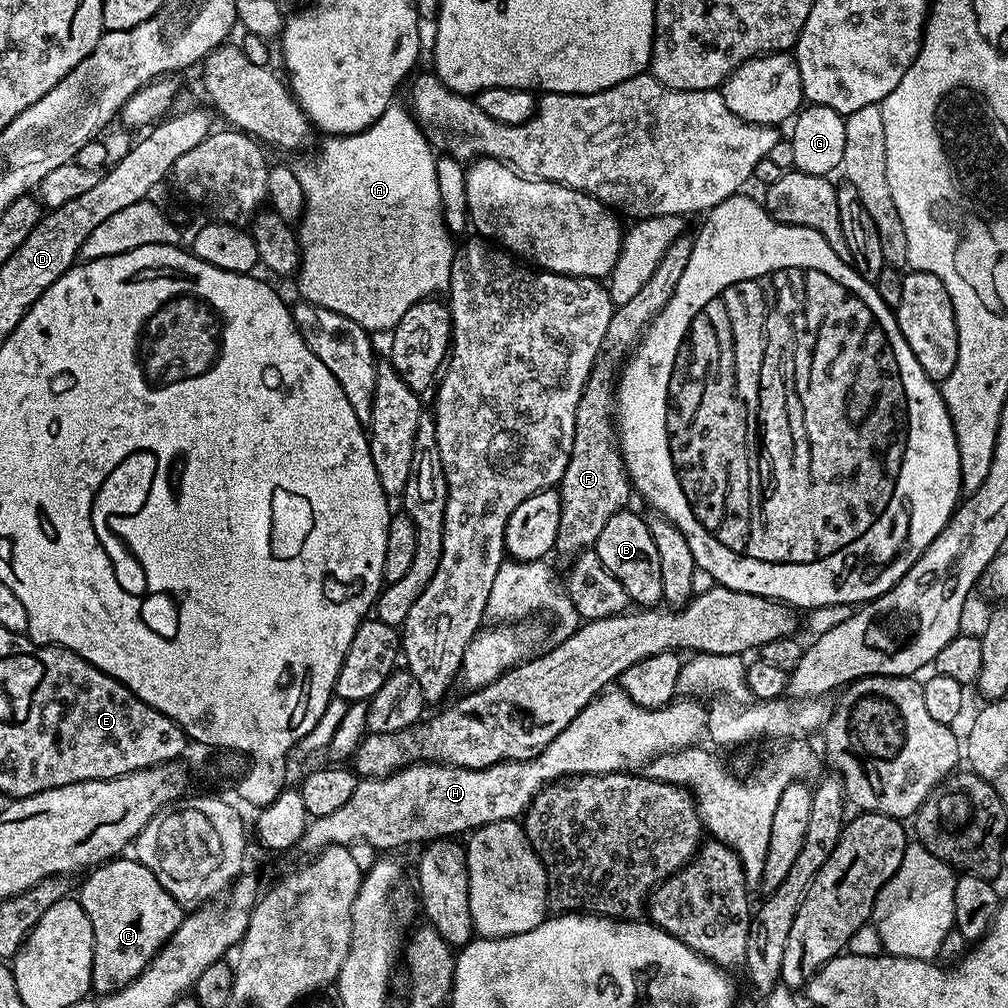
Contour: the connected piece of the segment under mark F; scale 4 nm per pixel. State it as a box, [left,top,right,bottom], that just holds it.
[555,234,693,558]

